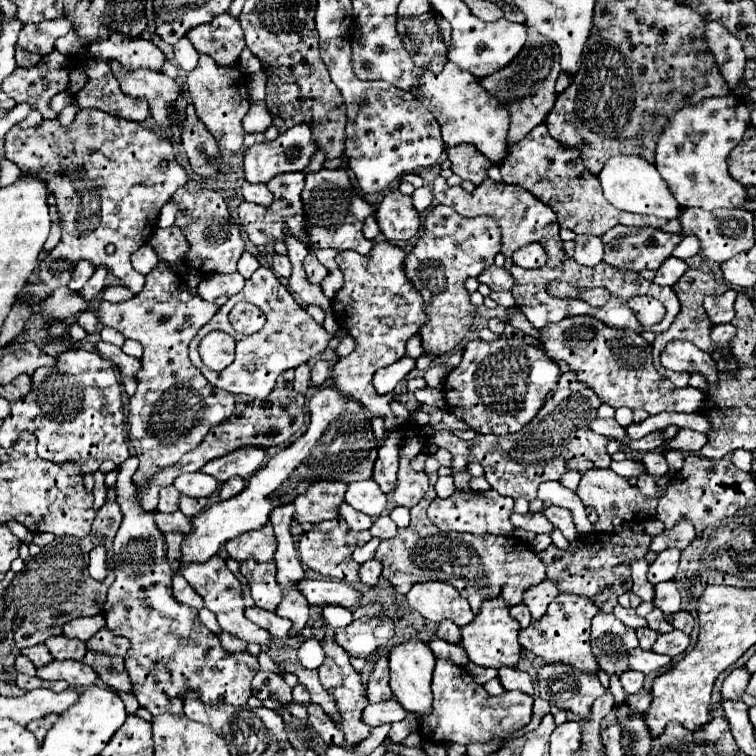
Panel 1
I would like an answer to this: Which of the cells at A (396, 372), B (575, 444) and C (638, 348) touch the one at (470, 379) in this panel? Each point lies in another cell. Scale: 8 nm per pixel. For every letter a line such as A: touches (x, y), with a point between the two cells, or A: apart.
A: apart
B: touches (529, 422)
C: touches (548, 355)

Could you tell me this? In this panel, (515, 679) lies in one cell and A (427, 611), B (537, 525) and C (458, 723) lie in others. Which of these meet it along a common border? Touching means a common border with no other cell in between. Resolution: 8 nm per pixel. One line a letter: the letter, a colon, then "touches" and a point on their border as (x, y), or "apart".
A: apart
B: apart
C: touches (520, 691)

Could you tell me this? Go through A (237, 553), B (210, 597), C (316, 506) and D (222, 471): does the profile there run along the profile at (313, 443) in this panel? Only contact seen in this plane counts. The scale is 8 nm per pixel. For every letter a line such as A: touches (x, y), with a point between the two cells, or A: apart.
A: touches (245, 532)
B: touches (198, 563)
C: touches (320, 480)
D: touches (258, 469)

